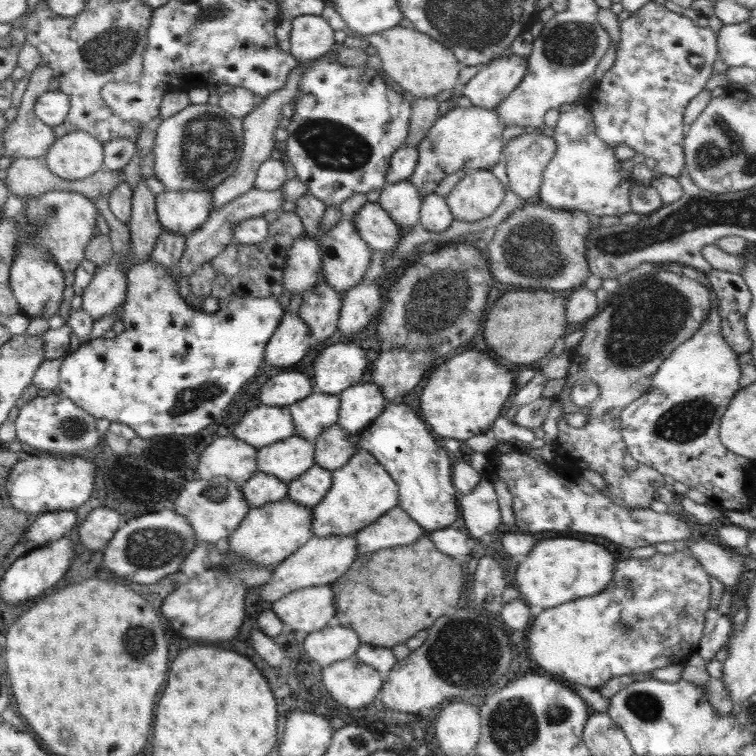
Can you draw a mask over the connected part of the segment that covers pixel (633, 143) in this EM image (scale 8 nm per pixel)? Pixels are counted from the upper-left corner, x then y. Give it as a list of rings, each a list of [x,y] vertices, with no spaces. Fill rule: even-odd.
[[[650,1],[642,6],[628,20],[620,20],[620,41],[616,46],[616,59],[612,67],[604,72],[599,83],[586,92],[584,104],[594,116],[594,130],[604,142],[615,146],[628,146],[636,154],[656,160],[654,170],[658,173],[680,178],[685,166],[683,153],[684,111],[690,107],[696,95],[705,90],[714,73],[714,63],[720,60],[717,36],[710,27],[696,25],[686,15],[670,11],[664,5]],[[690,56],[704,60],[700,67],[690,65]]]

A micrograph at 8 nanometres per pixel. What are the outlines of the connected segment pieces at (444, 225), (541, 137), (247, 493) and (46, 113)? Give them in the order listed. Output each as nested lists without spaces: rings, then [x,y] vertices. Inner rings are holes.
[[[432,193],[422,199],[420,224],[430,232],[444,232],[454,222],[445,197]]]
[[[543,132],[518,135],[504,145],[505,172],[509,178],[508,190],[526,200],[536,200],[540,194],[546,165],[556,154],[556,142]]]
[[[260,470],[254,472],[244,484],[241,484],[240,490],[242,490],[244,502],[250,506],[250,509],[270,502],[278,502],[288,494],[288,486],[282,480],[270,474],[264,474]]]
[[[44,91],[34,105],[36,116],[48,126],[61,125],[70,110],[70,98],[63,92]]]

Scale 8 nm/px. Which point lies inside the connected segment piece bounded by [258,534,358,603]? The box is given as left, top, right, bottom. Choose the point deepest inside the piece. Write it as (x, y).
(320, 561)

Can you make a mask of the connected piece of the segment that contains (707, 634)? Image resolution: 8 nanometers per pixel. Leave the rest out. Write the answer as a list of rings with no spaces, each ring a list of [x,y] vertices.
[[[711,606],[705,614],[704,622],[703,635],[697,653],[702,656],[704,662],[708,663],[716,658],[718,650],[727,646],[734,630],[730,617],[720,614],[717,608]]]

